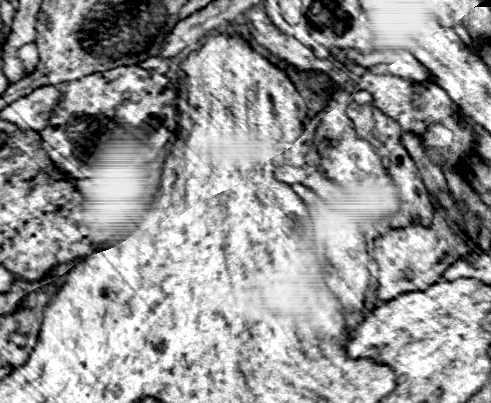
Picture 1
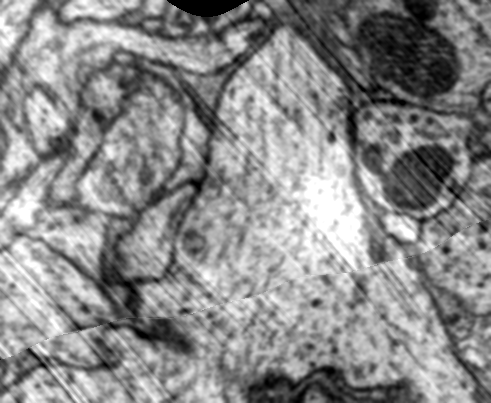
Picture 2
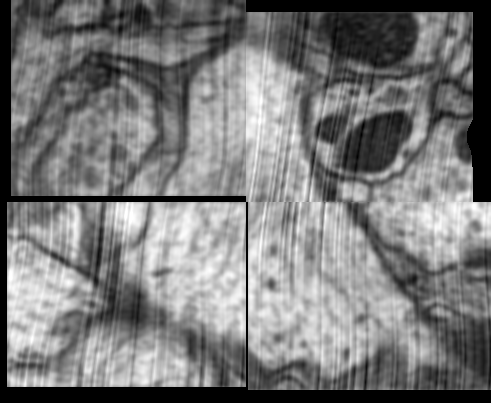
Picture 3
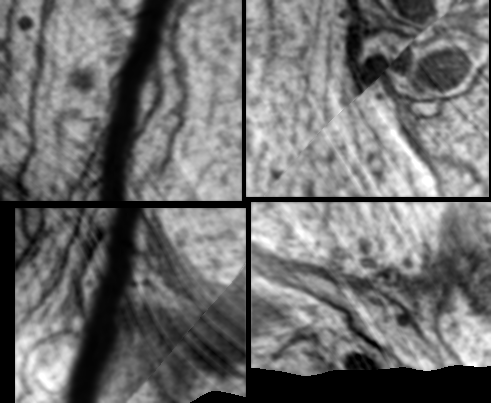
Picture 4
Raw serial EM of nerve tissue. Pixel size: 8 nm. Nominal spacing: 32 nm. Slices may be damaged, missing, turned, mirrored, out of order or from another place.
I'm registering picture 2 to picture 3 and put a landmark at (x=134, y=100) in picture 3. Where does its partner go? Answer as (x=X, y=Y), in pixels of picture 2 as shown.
(x=164, y=111)

